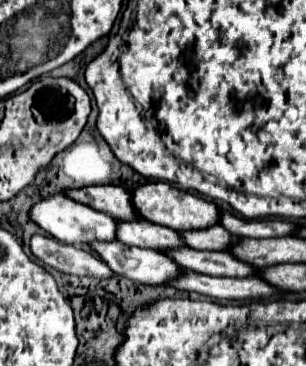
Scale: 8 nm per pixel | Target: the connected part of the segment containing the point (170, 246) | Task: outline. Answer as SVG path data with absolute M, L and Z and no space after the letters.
M146 220L140 222L120 222L118 226L118 240L126 246L138 246L138 248L150 248L150 250L178 250L186 246L182 242L182 236L176 230L170 230L166 226L158 226Z

